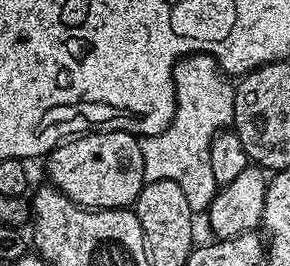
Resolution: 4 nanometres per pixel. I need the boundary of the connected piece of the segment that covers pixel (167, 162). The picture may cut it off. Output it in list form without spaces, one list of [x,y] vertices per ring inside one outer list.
[[[193,52],[190,56],[179,57],[175,61],[171,77],[175,83],[175,113],[169,126],[161,130],[161,134],[139,137],[143,178],[146,182],[177,182],[177,186],[181,186],[181,191],[185,194],[185,199],[189,201],[192,213],[199,214],[211,207],[217,191],[213,166],[209,162],[209,146],[217,133],[232,127],[235,119],[235,84],[232,77],[219,67],[218,60],[207,52]]]

